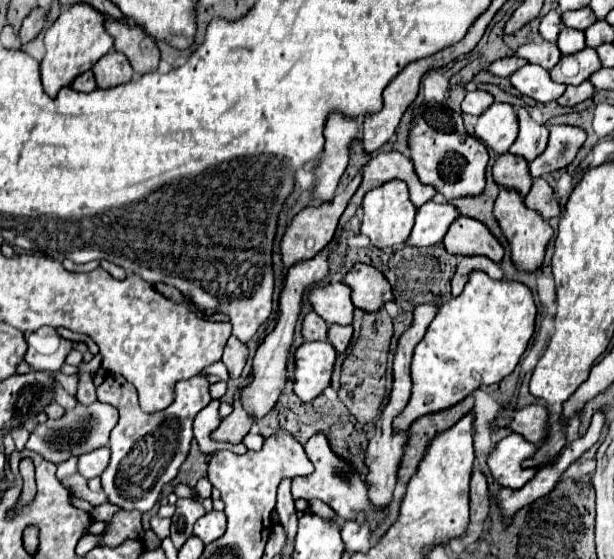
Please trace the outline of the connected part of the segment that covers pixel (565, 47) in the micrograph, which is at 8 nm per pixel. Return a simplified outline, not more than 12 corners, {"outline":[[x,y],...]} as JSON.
{"outline":[[563,27],[557,39],[563,55],[587,47],[585,33]]}

